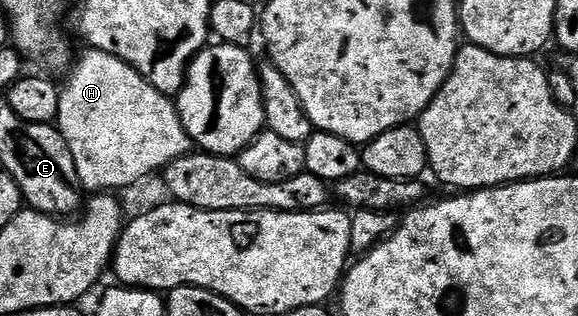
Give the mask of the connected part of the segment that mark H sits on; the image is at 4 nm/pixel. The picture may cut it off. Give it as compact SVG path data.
M90 48L78 60L70 72L66 85L58 93L60 106L56 127L72 150L72 162L76 162L78 183L90 194L110 194L114 188L130 188L137 180L150 176L154 171L165 169L176 158L189 156L192 141L178 117L178 105L171 97L160 94L128 62L112 54Z

